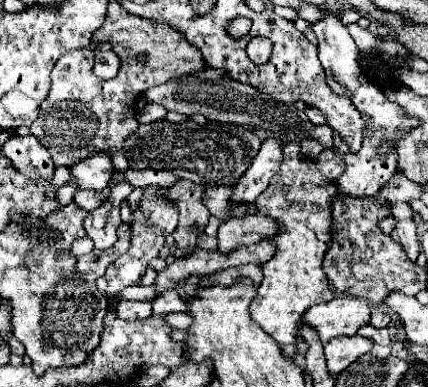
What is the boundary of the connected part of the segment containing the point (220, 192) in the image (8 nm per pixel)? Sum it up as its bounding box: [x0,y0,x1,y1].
[203,186,257,222]

